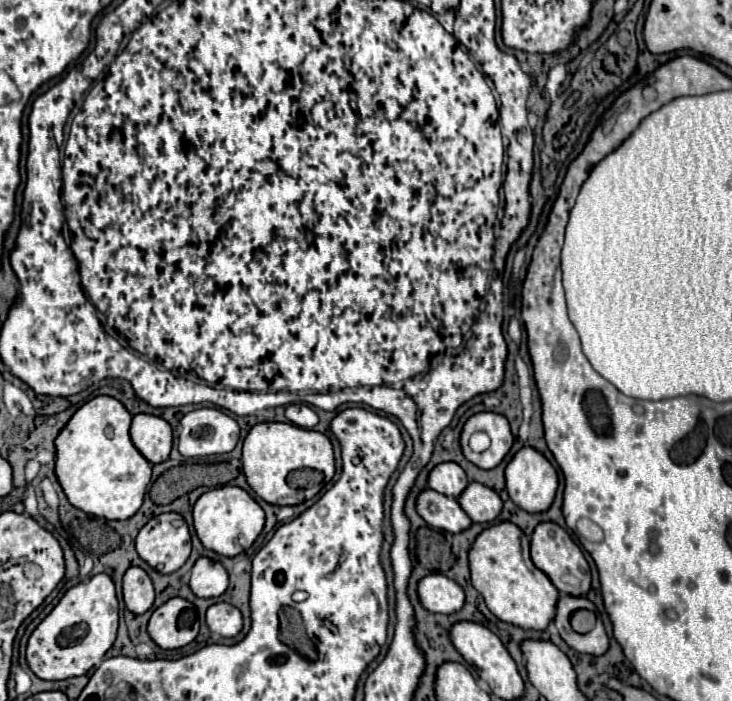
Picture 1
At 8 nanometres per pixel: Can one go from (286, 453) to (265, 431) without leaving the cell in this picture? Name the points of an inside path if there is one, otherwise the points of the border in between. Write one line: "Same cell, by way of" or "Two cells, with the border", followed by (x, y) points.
Same cell, by way of (283, 449)

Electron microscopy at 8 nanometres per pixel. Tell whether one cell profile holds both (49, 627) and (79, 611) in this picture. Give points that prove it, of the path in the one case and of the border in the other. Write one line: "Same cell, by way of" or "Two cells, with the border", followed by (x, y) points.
Same cell, by way of (64, 617)

